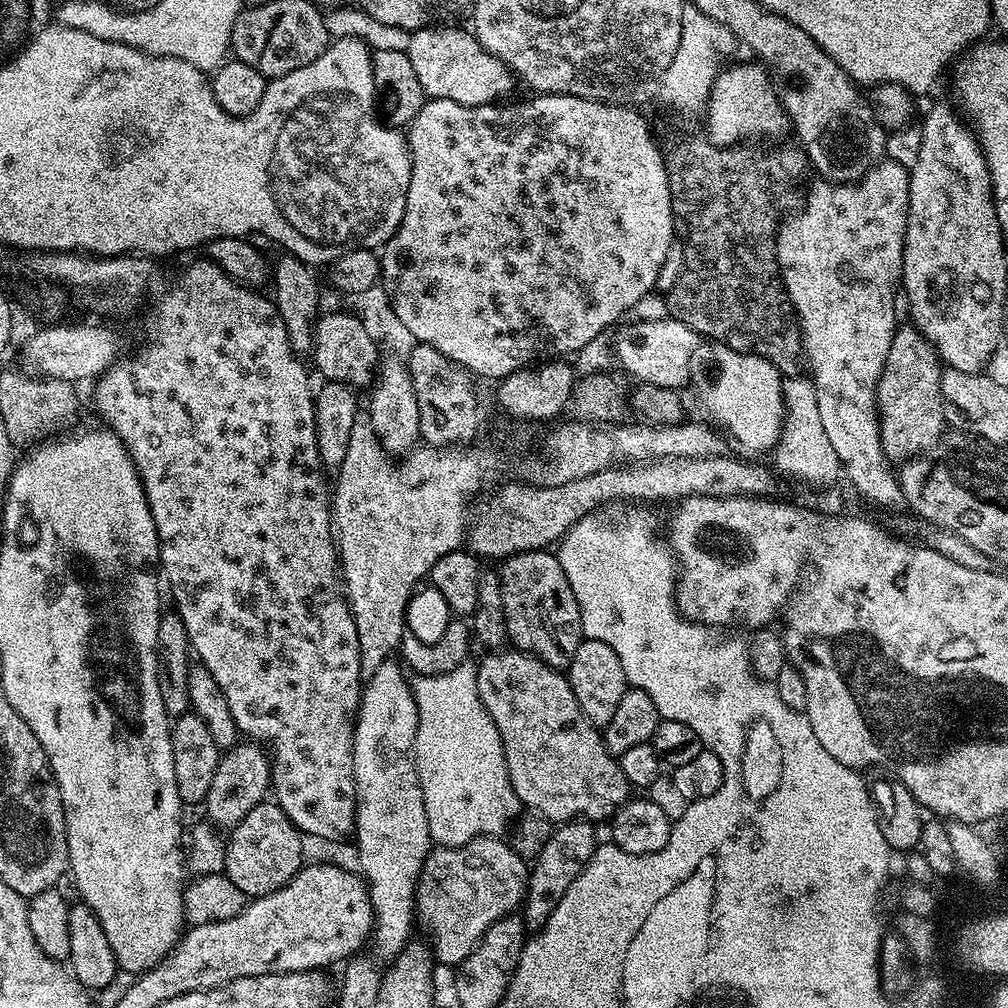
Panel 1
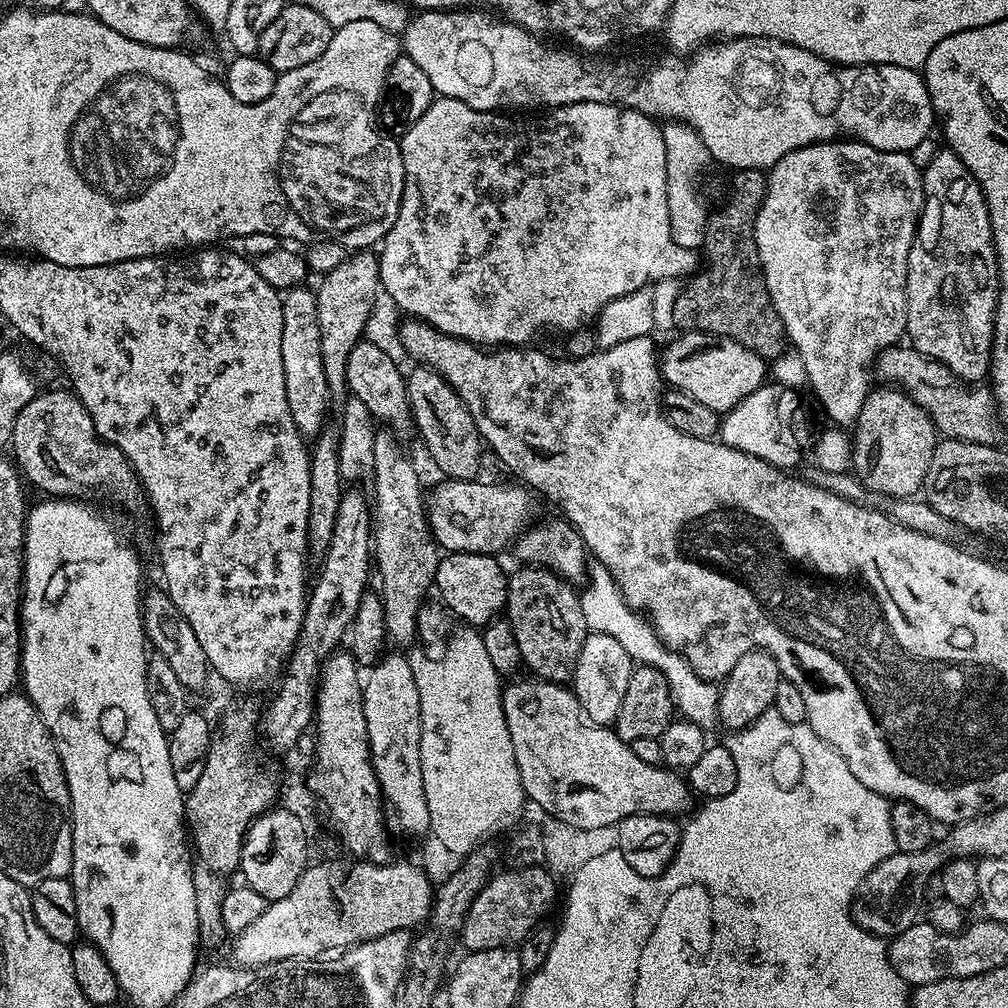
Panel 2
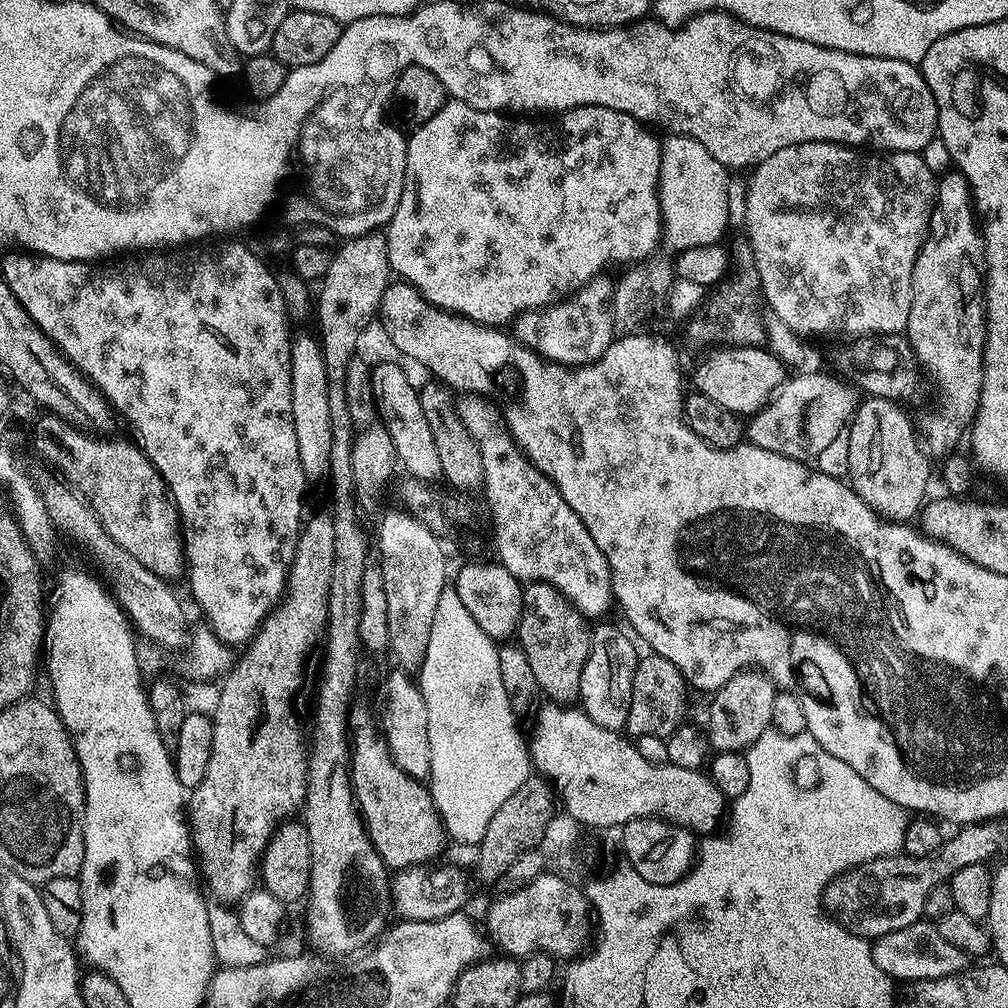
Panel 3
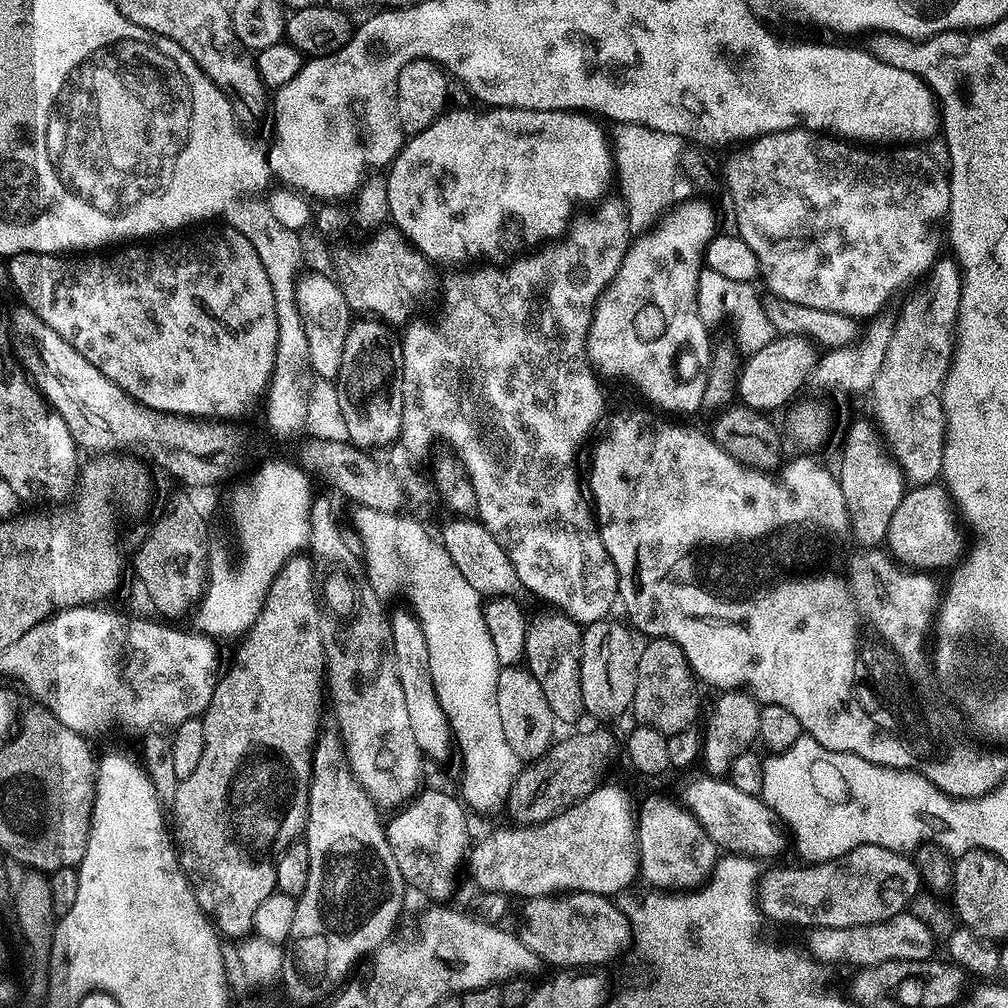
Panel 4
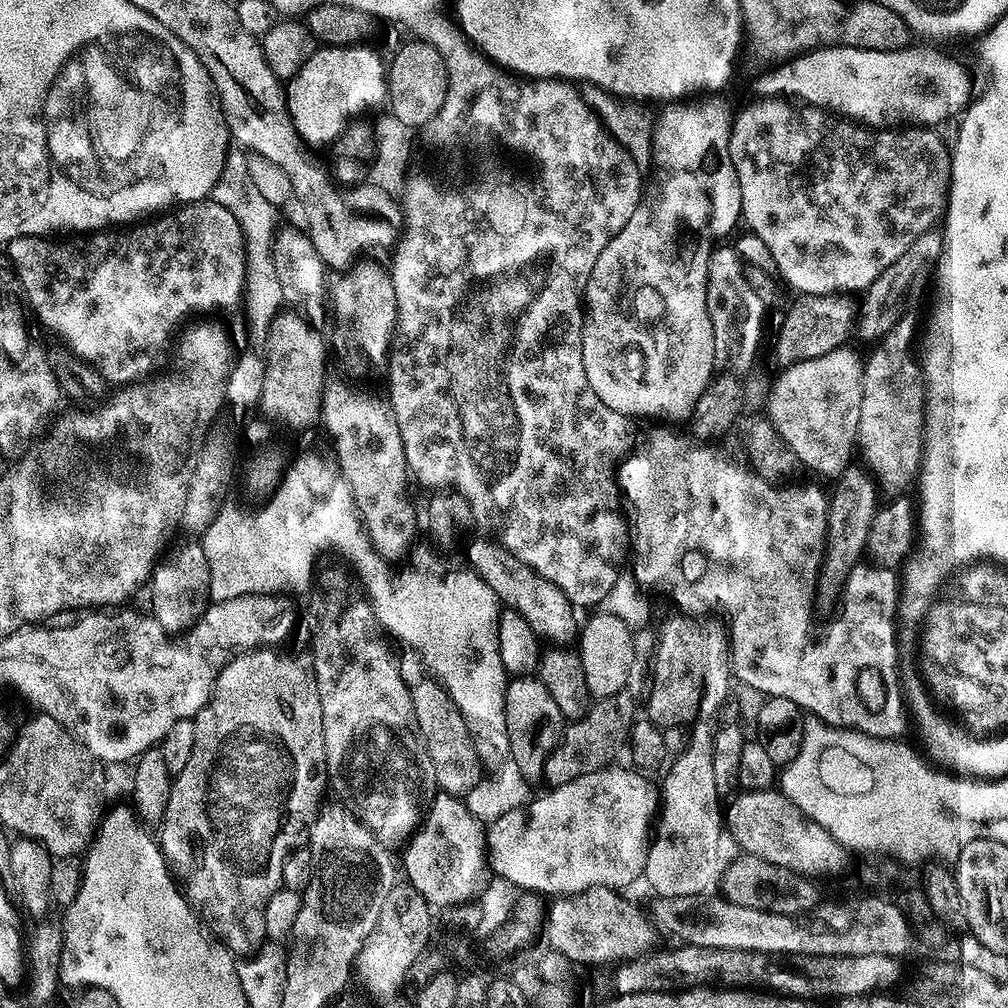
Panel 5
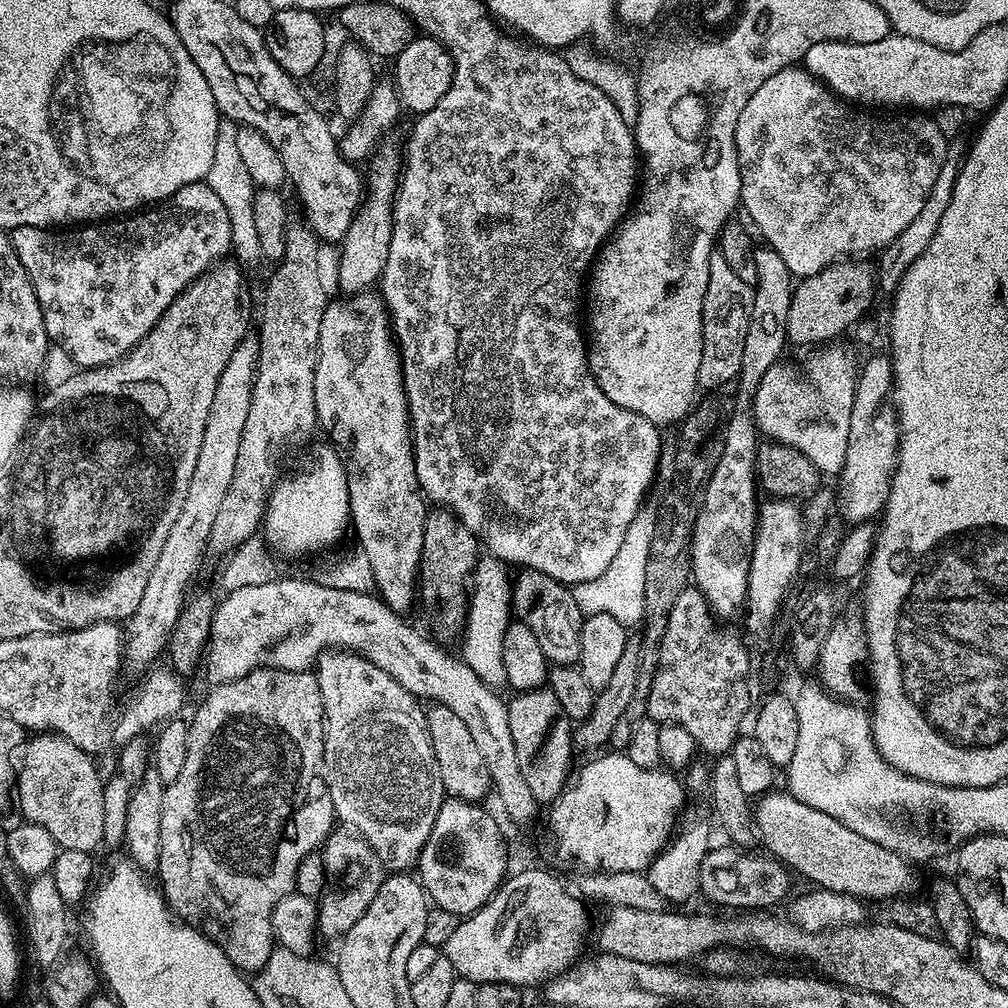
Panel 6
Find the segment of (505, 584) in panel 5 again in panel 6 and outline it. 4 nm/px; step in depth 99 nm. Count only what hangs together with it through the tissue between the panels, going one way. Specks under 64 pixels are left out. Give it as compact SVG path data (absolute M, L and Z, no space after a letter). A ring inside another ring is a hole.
M521 567L515 573L512 585L512 611L515 619L521 620L530 630L534 630L539 644L542 646L542 654L546 654L549 665L572 666L580 659L580 639L582 638L582 626L585 622L585 615L580 612L578 602L575 601L573 589L567 584L562 584L538 570Z

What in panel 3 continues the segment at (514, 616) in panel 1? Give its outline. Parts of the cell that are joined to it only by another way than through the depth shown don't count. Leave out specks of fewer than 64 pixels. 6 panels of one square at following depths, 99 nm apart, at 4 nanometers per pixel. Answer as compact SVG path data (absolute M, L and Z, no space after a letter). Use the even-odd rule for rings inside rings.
M540 590L523 597L520 606L520 625L518 626L518 651L524 657L534 682L538 682L540 699L552 707L556 714L568 714L577 707L576 675L580 669L580 659L584 653L584 639L588 633L585 617L574 609L567 600L555 591Z

